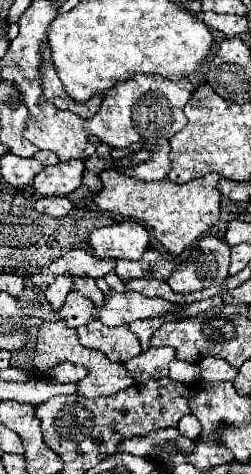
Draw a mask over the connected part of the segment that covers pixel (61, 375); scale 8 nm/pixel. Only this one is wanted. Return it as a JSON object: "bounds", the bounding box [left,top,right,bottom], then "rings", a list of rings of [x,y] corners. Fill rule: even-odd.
{"bounds":[50,362,86,383],"rings":[[[63,362],[50,372],[50,376],[59,383],[78,382],[86,376],[86,368]]]}

